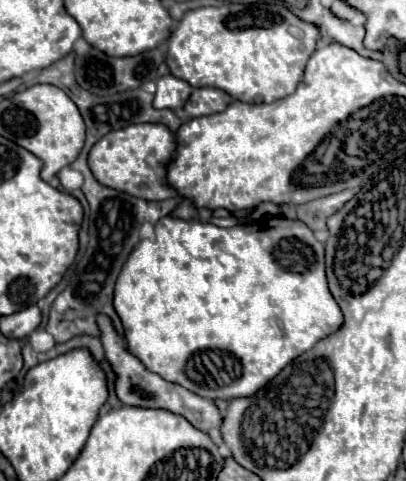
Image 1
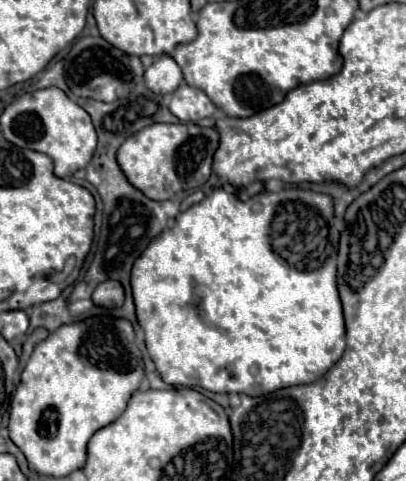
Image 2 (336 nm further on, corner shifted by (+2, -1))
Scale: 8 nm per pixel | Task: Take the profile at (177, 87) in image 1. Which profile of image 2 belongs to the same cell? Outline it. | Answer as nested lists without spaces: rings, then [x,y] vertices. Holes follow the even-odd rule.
[[[170,56],[154,60],[154,64],[146,68],[144,74],[144,84],[154,90],[154,94],[172,94],[182,84],[182,80],[182,70]]]

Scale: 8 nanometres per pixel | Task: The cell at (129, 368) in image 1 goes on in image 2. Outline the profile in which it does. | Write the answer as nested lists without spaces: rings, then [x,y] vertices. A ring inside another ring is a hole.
[[[102,282],[92,294],[92,302],[102,308],[120,308],[124,302],[124,290],[120,282]]]

